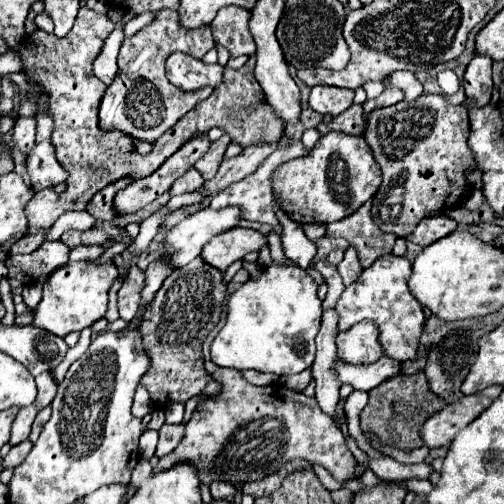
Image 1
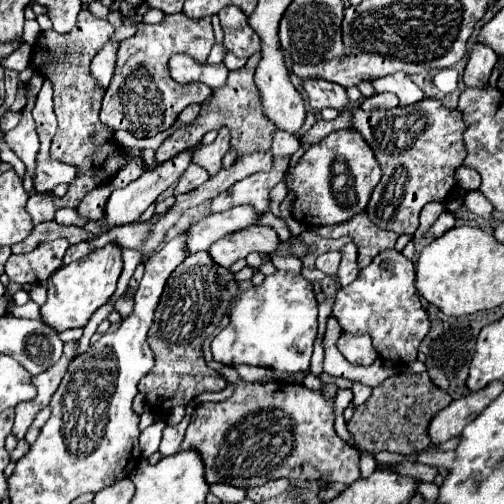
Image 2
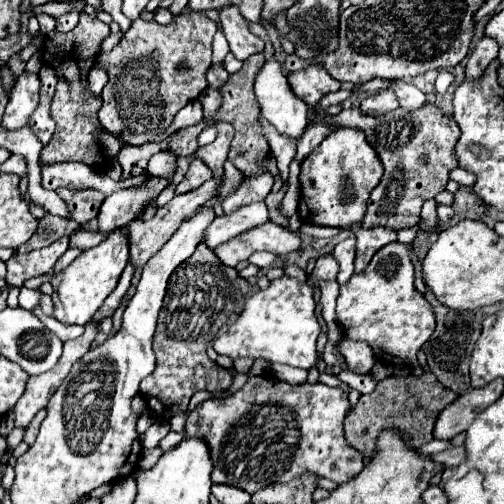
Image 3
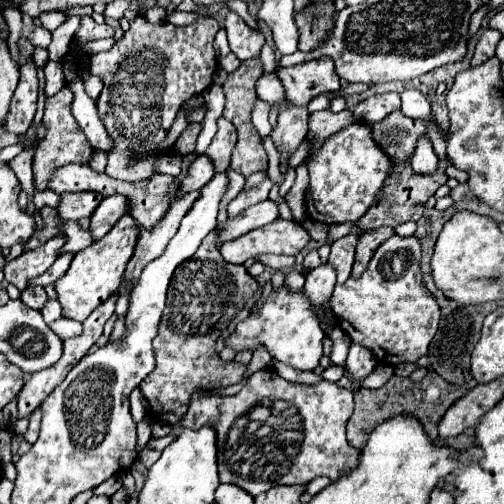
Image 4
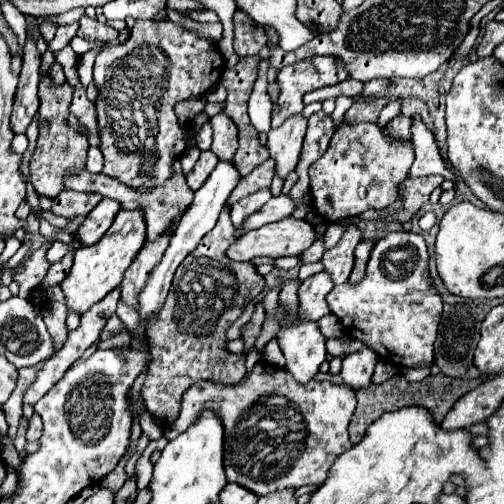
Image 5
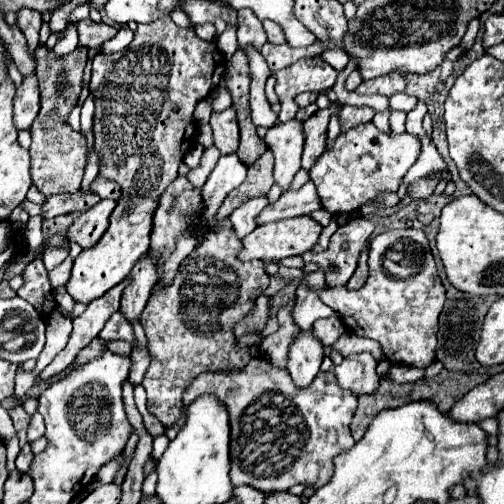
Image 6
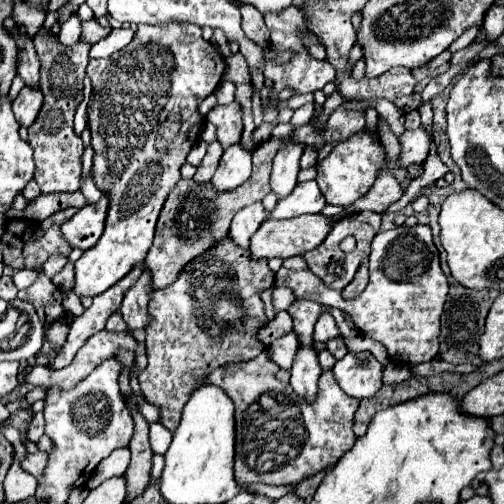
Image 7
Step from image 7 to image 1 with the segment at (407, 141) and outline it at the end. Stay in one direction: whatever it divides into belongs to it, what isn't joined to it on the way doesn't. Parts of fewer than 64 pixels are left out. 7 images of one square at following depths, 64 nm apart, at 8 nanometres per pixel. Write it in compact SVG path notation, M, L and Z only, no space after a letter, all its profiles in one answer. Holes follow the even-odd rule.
M328 132L302 158L282 164L272 174L272 186L282 196L282 210L298 224L330 224L354 214L382 182L382 172L362 136Z

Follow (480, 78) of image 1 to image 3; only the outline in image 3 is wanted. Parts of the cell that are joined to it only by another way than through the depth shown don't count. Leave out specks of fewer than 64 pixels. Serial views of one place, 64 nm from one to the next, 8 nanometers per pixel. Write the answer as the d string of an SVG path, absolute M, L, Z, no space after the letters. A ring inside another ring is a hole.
M490 36L480 38L480 42L476 44L476 48L472 50L468 64L466 64L466 76L480 76L480 72L484 72L484 68L498 56L498 42L492 40Z

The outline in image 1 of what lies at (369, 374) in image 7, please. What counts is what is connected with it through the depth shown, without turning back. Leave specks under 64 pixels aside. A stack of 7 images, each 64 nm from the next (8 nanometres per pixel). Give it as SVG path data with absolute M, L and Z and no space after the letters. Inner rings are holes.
M356 324L346 332L340 332L336 338L338 356L348 364L372 364L382 356L378 344L378 332L374 324Z

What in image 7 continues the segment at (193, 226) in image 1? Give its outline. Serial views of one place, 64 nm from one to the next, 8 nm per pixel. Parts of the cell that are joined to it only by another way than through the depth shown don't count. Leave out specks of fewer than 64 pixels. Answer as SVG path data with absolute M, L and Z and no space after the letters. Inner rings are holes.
M316 180L300 182L294 188L292 196L288 196L276 204L270 218L284 220L284 218L300 216L300 214L314 214L314 212L322 212L324 206L326 206L326 198L322 196Z

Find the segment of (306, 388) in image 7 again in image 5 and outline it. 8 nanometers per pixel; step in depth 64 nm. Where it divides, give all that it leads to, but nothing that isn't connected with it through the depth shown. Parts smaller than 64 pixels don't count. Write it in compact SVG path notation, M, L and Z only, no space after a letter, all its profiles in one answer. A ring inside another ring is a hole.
M298 320L292 328L280 328L276 336L286 358L286 370L294 380L300 384L314 380L320 364L326 360L326 340L316 322Z

